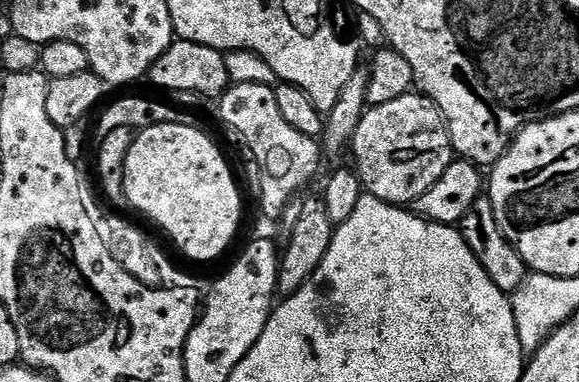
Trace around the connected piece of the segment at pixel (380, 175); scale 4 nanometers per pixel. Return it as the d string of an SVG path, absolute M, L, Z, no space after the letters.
M414 90L400 98L392 98L392 102L367 107L360 126L356 126L356 134L352 141L353 152L355 164L353 167L358 177L362 179L363 189L373 199L399 206L413 205L414 200L423 196L456 159L454 147L450 144L450 132L446 129L446 122L441 112L429 96Z

